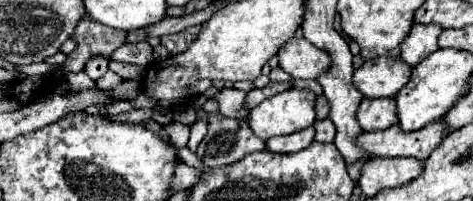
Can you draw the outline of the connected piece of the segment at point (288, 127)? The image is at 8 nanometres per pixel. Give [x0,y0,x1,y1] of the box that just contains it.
[250,88,316,140]

